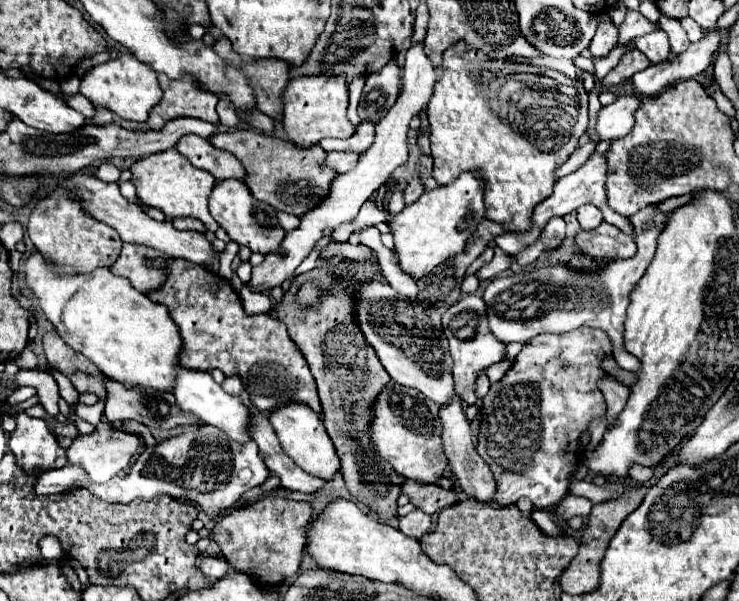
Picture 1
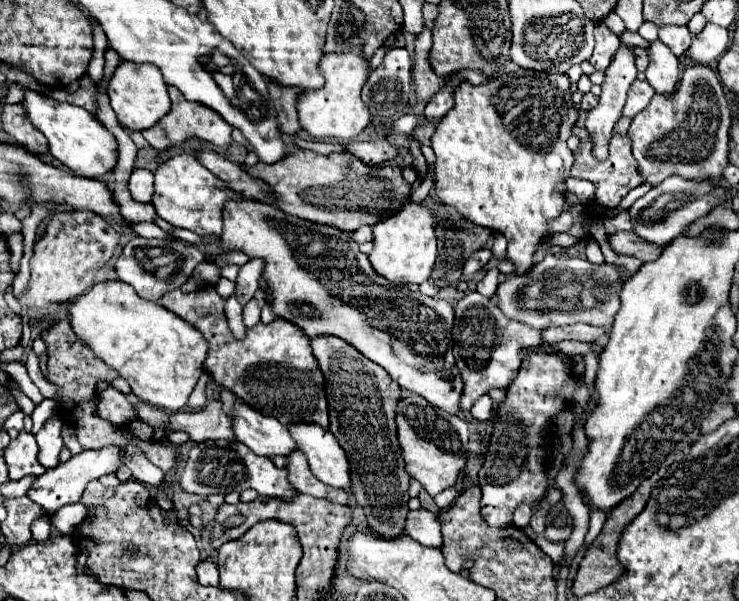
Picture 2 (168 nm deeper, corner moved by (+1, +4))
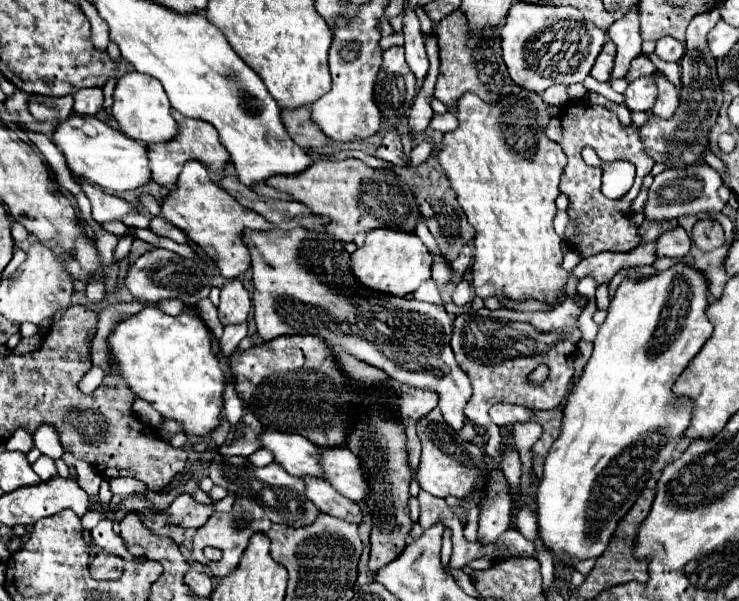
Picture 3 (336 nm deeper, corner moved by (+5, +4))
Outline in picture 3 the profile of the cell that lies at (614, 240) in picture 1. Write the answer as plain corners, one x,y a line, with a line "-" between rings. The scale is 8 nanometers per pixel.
676,226
674,230
668,230
664,232
660,238
658,238
658,244
656,244
656,250
658,250
658,256
670,256
670,258
680,258
684,254
688,254
690,250
690,236
686,234
686,230
682,226

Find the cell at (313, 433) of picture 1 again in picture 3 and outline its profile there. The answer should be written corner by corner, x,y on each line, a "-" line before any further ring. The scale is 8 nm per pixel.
320,448
322,456
322,468
326,474
326,480
346,498
354,502
362,502
368,498
368,480
364,478
364,470
360,466
360,460
348,450
348,448

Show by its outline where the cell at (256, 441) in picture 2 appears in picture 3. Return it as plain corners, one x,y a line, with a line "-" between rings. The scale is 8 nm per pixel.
264,430
260,436
262,446
274,452
274,458
288,474
292,476
316,476
324,478
320,466
320,448
314,446
300,434
284,434
284,432
270,432

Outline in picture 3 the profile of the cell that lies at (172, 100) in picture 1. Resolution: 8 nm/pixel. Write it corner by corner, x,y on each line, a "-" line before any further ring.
172,110
174,120
180,126
180,136
172,142
164,142
164,144
150,144
148,146
148,156
150,156
150,170
152,170
152,178
154,182
158,182
160,186
164,186
166,190
174,190
176,188
176,178
180,176
180,170
184,168
186,162
196,160
202,162
206,168
210,168
212,172
222,172
224,166
230,162
228,152
224,150
224,146
218,142
218,132
216,128
212,128
208,122
202,120
192,120
192,118
184,118
182,114
178,114
176,110

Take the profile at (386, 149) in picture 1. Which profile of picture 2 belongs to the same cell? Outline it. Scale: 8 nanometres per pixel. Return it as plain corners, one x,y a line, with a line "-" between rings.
254,258
254,260
246,262
244,266
240,266
240,274
236,278
236,294
238,294
238,300
242,306
250,298
254,298
262,276
264,276
264,260
260,260
260,258

